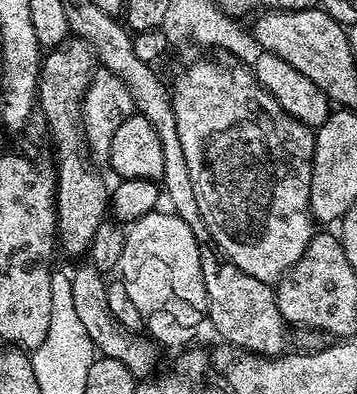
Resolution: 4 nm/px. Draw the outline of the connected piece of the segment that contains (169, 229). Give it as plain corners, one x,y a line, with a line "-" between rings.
156,209
145,213
136,223
130,224
125,231
124,251
121,253
117,275
120,275
121,286
133,297
133,305
143,314
145,331
156,344
164,343
167,347
183,349
192,342
195,330
204,325
208,318
208,304
205,281
201,271
200,244
193,237
193,229
185,225
180,215
167,209

